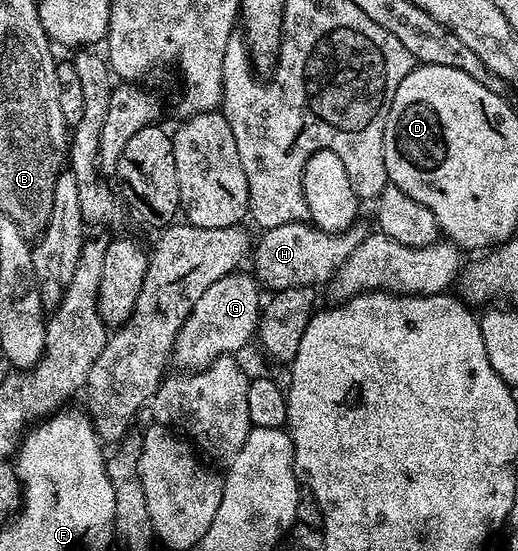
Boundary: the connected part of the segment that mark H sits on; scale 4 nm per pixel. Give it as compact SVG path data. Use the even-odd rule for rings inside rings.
M308 221L267 228L261 234L264 236L261 239L257 238L254 243L254 274L265 288L272 287L273 292L291 287L316 287L327 284L336 274L336 270L344 264L346 257L350 257L350 253L358 249L365 234L365 228L360 228L360 225L334 232L313 227Z

